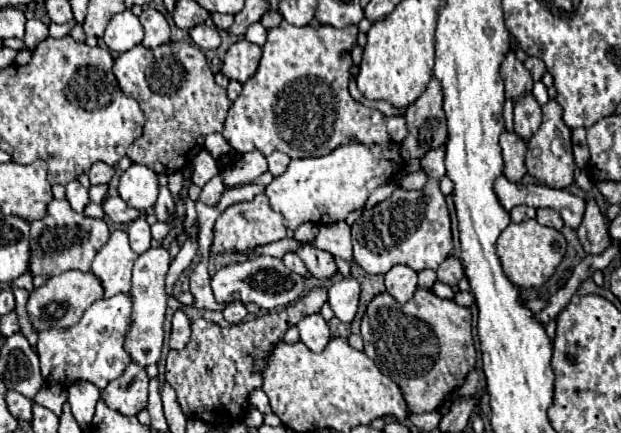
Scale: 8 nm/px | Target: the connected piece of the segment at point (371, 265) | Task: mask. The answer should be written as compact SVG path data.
M444 147L432 149L426 157L422 157L422 165L428 173L428 181L420 191L398 187L388 199L364 209L352 225L354 261L370 275L388 273L394 265L408 265L416 273L422 269L438 269L452 251L450 215L438 185L438 179L446 175Z

